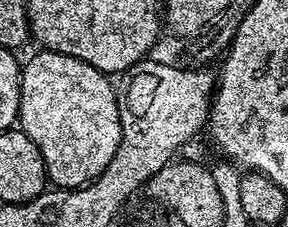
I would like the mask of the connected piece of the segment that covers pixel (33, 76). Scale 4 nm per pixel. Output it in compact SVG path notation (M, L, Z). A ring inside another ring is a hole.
M36 51L32 58L22 65L20 74L20 116L18 118L19 128L34 143L34 147L38 147L38 151L44 160L44 170L48 173L48 181L53 186L62 189L78 189L87 187L102 175L102 171L106 171L106 167L110 163L110 159L114 159L114 151L118 151L118 143L120 142L120 103L118 100L117 90L111 85L109 78L105 74L100 73L94 67L90 67L90 63L86 63L82 59L74 59L70 55L62 55L61 53L50 53L47 51Z

